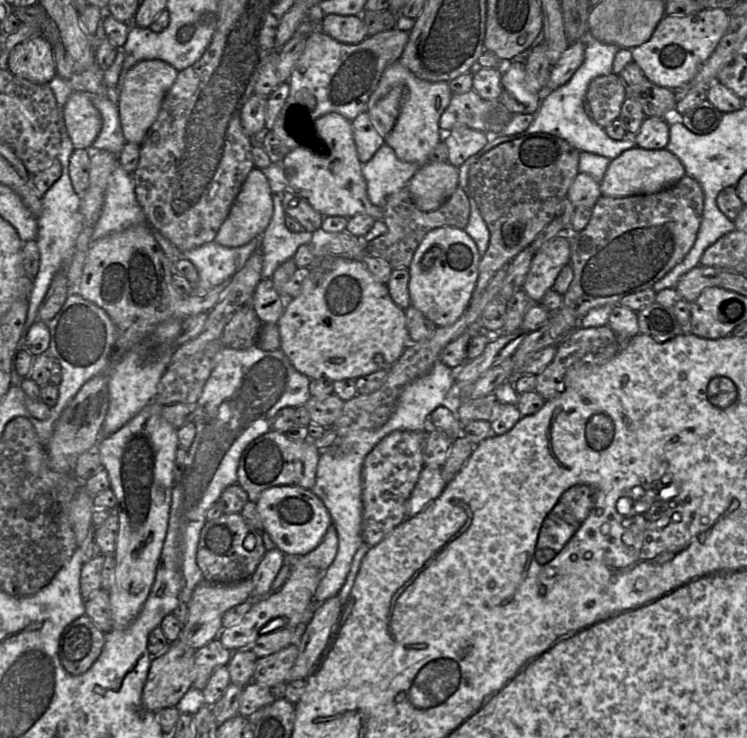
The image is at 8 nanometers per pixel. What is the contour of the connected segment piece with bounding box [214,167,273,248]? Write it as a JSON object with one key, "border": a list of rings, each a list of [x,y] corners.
{"border":[[[254,168],[243,183],[228,217],[221,225],[214,242],[224,247],[241,247],[254,239],[260,239],[273,216],[273,199],[269,182],[263,171]]]}

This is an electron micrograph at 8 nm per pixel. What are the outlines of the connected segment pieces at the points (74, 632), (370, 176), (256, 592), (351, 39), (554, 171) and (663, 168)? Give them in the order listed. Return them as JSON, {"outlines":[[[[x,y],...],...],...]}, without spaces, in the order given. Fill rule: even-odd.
{"outlines":[[[[84,614],[62,632],[58,647],[59,660],[69,674],[82,675],[100,656],[104,644],[105,633]]],[[[384,143],[373,157],[362,165],[362,175],[371,204],[384,208],[389,196],[406,187],[419,167],[416,163],[400,160],[394,150]]],[[[278,548],[266,551],[255,572],[250,577],[253,583],[253,594],[251,597],[262,599],[269,593],[272,593],[272,582],[283,564],[288,562],[288,559]]],[[[325,15],[321,22],[321,30],[345,44],[358,44],[368,36],[367,27],[361,15]]],[[[538,132],[502,143],[471,165],[469,190],[490,232],[472,298],[478,298],[496,272],[528,247],[557,216],[560,202],[579,173],[580,152],[562,138]]],[[[636,146],[611,160],[600,184],[601,193],[607,197],[653,194],[674,185],[685,175],[685,168],[679,158],[666,148],[648,150]]]]}

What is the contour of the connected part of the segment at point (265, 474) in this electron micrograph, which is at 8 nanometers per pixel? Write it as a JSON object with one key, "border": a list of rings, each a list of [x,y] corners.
{"border":[[[270,430],[253,440],[243,451],[238,469],[237,484],[256,503],[262,491],[274,486],[301,487],[311,490],[316,482],[320,450],[309,440],[292,441],[284,433]]]}

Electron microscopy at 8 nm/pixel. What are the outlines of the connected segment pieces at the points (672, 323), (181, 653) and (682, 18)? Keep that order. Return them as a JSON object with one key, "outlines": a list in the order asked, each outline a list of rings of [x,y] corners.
{"outlines":[[[[653,303],[639,310],[637,317],[639,332],[657,342],[665,342],[684,333],[671,307]]],[[[177,640],[161,654],[152,657],[147,680],[143,687],[142,702],[145,707],[157,713],[161,709],[175,707],[186,692],[192,687],[195,679],[194,655],[195,649]]],[[[706,8],[688,15],[665,15],[651,38],[631,50],[645,78],[661,87],[675,90],[695,77],[716,49],[729,25],[728,12],[721,8]]]]}

